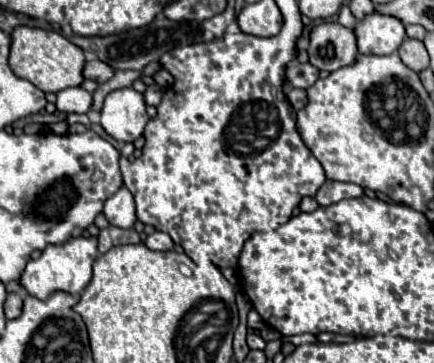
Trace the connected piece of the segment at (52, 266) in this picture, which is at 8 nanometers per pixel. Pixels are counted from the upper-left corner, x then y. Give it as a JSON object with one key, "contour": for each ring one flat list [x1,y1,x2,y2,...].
{"contour":[[75,237,61,245,51,245,41,253,39,259,31,259,19,281,29,295,35,295,39,299,47,299,53,291,67,291,71,295,79,295,91,281,91,267,95,263,95,257,99,257,97,237]]}

